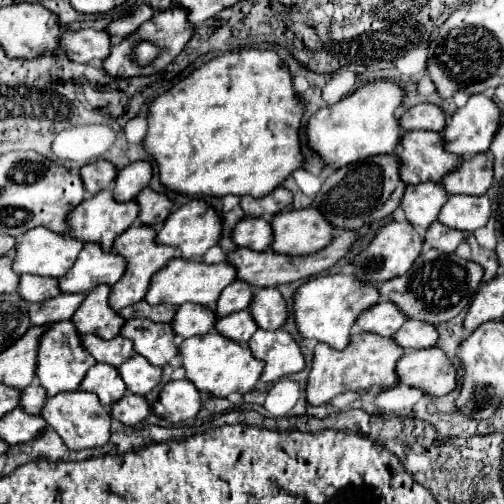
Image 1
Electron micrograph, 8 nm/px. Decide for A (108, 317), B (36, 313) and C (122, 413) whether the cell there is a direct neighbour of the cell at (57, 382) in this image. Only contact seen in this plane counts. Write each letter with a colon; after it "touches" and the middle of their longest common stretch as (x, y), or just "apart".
A: touches (74, 327)
B: touches (58, 321)
C: apart

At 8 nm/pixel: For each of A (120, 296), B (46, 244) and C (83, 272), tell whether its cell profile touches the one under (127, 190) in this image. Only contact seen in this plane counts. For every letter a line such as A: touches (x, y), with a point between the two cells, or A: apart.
A: apart
B: apart
C: apart

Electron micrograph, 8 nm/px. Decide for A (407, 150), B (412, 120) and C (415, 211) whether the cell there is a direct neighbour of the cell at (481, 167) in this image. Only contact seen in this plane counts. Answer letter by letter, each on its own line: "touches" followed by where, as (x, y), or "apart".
A: touches (450, 171)
B: apart
C: touches (443, 189)

